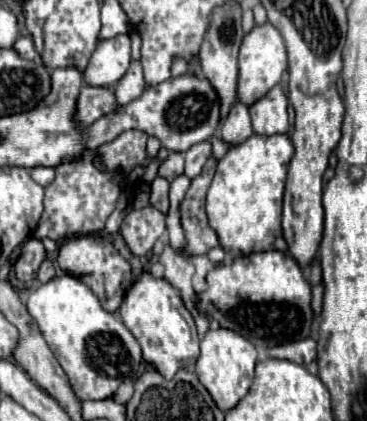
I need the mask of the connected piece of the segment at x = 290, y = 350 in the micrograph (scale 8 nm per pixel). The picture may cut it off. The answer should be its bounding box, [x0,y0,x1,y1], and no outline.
[269,337,315,365]

